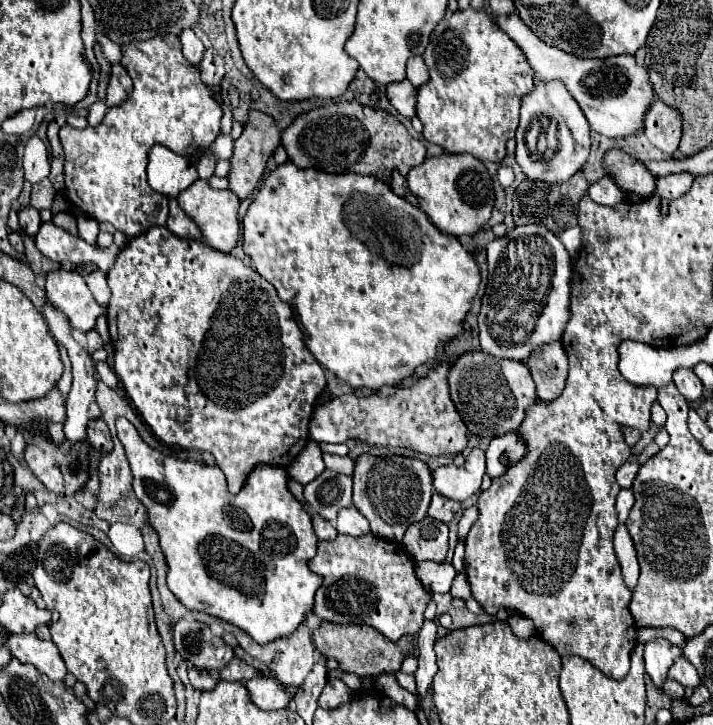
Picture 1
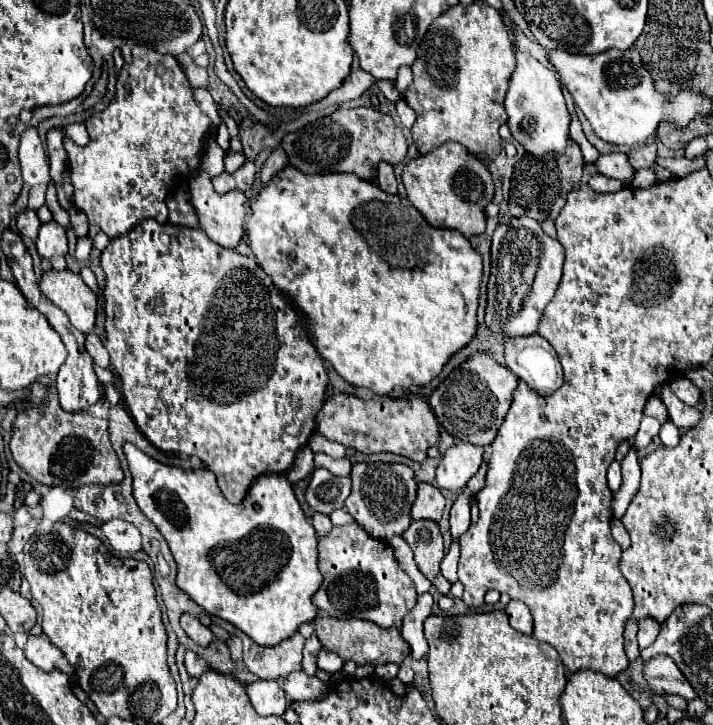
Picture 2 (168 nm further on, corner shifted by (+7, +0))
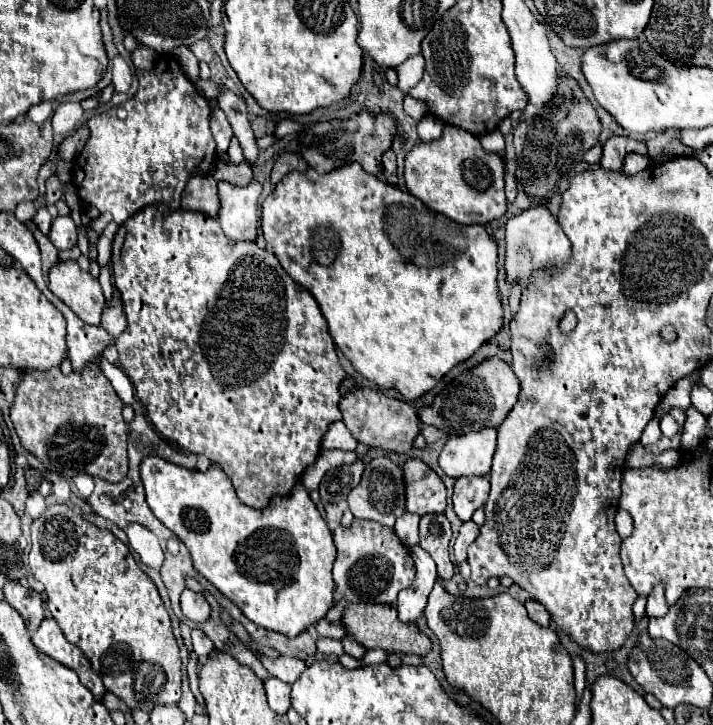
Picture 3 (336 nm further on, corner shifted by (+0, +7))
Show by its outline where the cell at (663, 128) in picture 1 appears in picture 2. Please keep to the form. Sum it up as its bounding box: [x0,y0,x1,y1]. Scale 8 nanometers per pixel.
[626,145,656,171]

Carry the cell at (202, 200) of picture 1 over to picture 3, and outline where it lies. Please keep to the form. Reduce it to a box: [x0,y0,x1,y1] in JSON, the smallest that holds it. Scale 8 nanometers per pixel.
[219,182,261,240]

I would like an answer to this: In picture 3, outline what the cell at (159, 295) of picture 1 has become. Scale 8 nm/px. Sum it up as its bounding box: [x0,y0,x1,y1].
[113,204,345,508]

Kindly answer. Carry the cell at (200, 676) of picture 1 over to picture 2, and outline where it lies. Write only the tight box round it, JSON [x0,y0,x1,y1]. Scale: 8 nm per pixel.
[186,649,208,677]

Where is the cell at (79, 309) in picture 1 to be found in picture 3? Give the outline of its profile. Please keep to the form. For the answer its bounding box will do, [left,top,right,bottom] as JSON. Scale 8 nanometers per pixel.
[49,262,105,326]

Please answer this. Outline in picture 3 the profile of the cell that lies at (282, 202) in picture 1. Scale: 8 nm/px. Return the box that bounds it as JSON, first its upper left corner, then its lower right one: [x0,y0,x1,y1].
[261,162,503,400]

